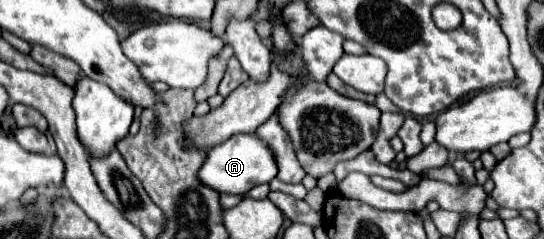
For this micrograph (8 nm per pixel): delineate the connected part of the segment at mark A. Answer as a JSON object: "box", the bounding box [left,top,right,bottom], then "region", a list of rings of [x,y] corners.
{"box":[198,134,278,194],"region":[[[236,134],[224,144],[214,146],[202,164],[198,178],[202,184],[228,194],[246,194],[258,184],[268,184],[278,174],[278,164],[274,152],[256,134]]]}

